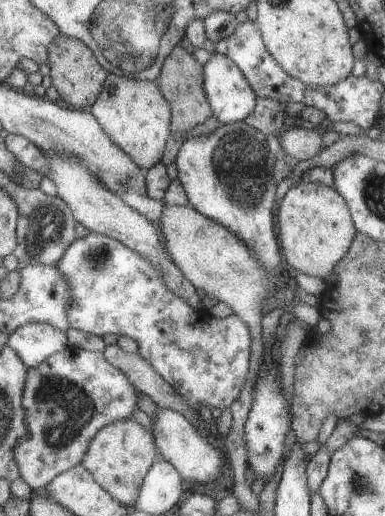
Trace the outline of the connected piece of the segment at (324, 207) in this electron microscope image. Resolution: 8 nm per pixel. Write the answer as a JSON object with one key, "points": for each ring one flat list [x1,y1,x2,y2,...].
{"points":[[303,180,289,187,277,209,279,251,289,272,301,272,325,281,333,266,347,253,355,237,348,205,334,186,312,184]]}

